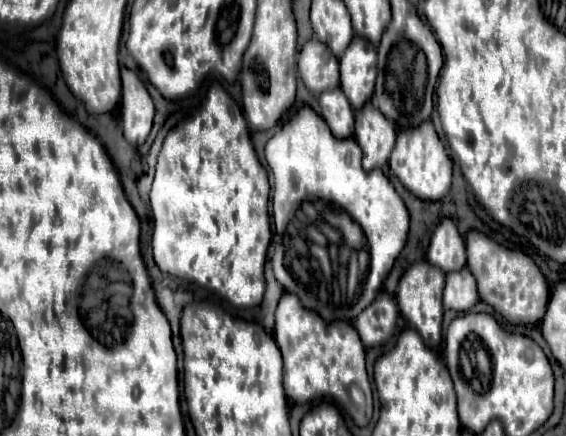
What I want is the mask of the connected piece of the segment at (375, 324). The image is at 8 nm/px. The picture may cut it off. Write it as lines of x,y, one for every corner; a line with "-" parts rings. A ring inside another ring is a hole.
379,292
379,298
363,310
355,320
355,330
359,332
365,346
385,344
397,326
399,310
395,306
395,298
387,292

